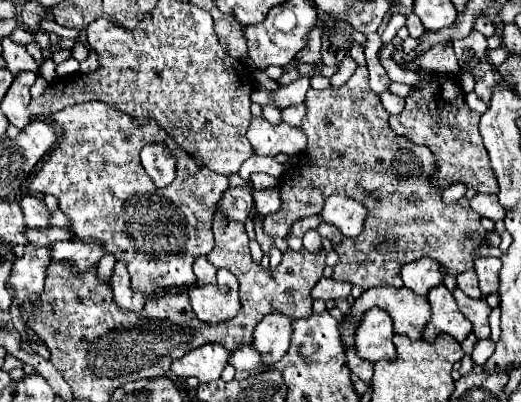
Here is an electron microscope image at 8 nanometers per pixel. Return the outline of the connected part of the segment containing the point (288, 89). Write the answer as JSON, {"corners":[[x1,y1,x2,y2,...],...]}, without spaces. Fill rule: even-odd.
{"corners":[[301,76,299,80,291,82,289,86,281,86,277,92,267,92,267,90,261,90,261,88,255,88,253,94,251,94,251,100,257,102,259,106,265,106,265,104,273,104,279,108,287,108,291,104,301,104,305,102,305,94,309,90,309,78,307,76]]}

